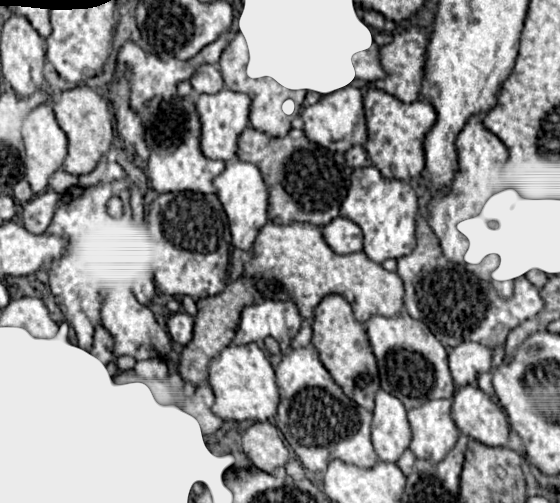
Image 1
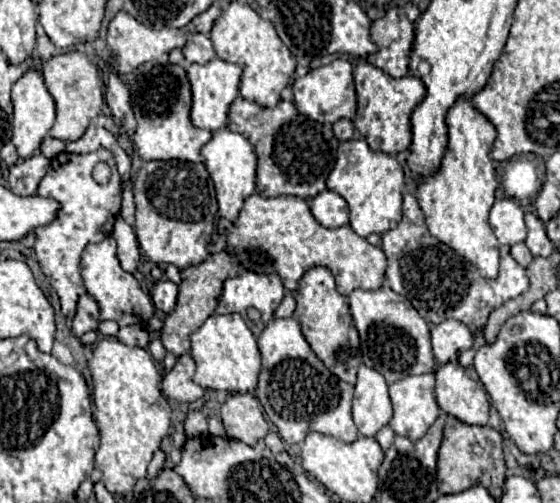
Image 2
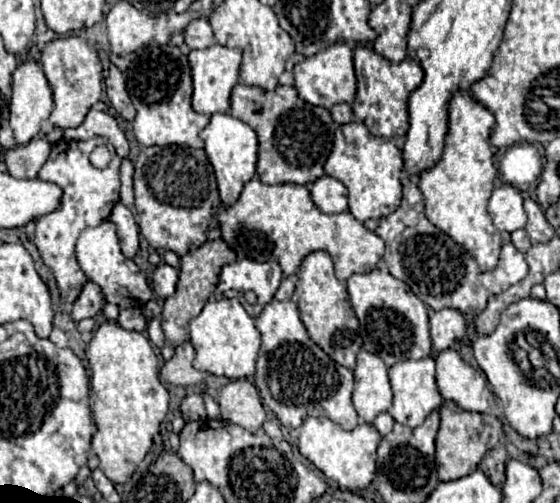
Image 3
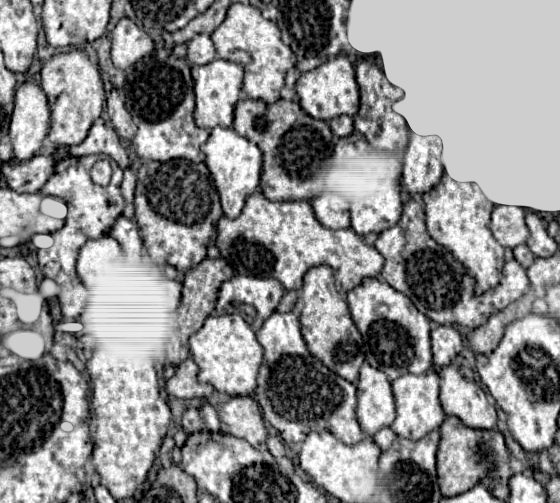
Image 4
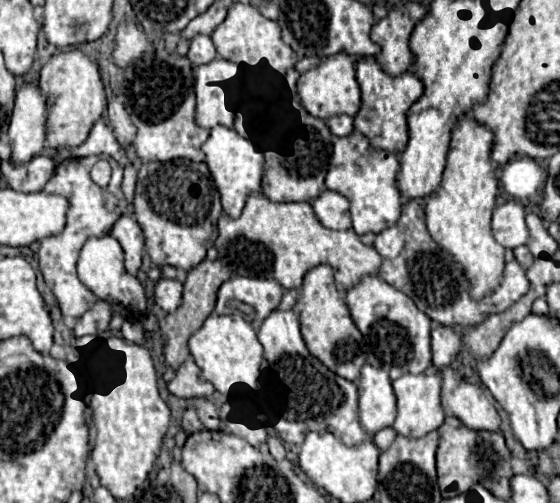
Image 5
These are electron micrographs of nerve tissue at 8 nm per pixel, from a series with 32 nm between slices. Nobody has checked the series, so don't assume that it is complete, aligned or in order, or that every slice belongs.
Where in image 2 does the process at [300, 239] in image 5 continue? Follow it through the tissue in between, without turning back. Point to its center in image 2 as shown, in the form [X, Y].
[274, 236]

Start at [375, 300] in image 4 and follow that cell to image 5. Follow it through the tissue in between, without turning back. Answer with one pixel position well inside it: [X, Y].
[398, 334]

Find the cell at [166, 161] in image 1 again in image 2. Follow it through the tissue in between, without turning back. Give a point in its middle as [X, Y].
[162, 103]

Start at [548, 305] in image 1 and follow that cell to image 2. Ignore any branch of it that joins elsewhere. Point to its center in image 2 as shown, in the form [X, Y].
[543, 272]

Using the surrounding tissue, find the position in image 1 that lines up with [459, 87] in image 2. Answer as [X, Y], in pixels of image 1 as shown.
[469, 110]

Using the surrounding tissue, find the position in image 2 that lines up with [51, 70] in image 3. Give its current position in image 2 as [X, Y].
[52, 85]

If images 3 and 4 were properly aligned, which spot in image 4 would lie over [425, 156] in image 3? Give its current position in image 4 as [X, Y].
[426, 170]

